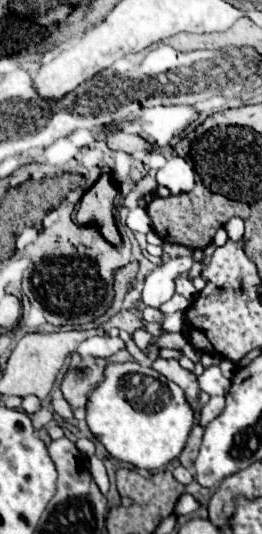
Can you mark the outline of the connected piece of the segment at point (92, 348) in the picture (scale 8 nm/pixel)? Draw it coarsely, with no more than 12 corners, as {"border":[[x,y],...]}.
{"border":[[92,336],[78,346],[80,356],[108,358],[126,348],[122,338]]}

